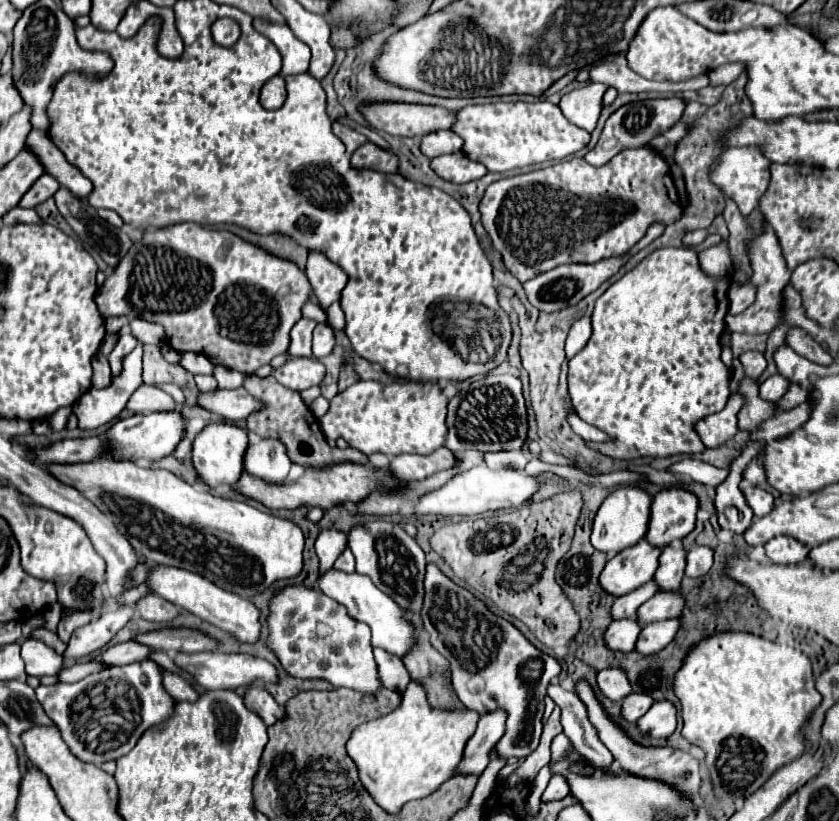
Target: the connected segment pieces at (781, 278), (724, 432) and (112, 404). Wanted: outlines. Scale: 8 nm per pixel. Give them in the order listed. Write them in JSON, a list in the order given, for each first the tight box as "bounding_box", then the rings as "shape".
[{"bounding_box":[726,226,790,334],"shape":[[[764,226],[764,232],[758,234],[752,244],[750,244],[750,260],[752,260],[752,268],[754,274],[750,278],[750,282],[756,286],[756,302],[742,314],[726,316],[726,326],[732,332],[746,332],[746,334],[764,334],[764,332],[772,332],[784,318],[784,298],[782,298],[782,290],[788,286],[790,282],[790,270],[784,262],[778,238],[774,234],[774,230],[770,226]]]},{"bounding_box":[696,394,746,448],"shape":[[[742,394],[730,396],[722,412],[716,412],[710,418],[704,418],[696,424],[698,426],[696,432],[700,434],[702,442],[706,442],[706,448],[720,446],[738,432],[738,412],[742,410],[744,402],[746,398]]]},{"bounding_box":[74,344,142,430],"shape":[[[142,344],[124,358],[124,370],[104,390],[88,390],[74,402],[78,428],[94,430],[118,418],[132,392],[142,384]]]}]

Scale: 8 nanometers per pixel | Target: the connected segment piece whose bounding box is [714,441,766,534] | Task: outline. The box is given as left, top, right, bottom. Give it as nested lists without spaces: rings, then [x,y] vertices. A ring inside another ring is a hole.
[[[752,442],[744,448],[742,454],[732,462],[730,476],[716,488],[716,512],[718,522],[724,530],[732,530],[736,534],[744,534],[746,528],[754,520],[754,512],[746,504],[744,494],[740,492],[738,484],[742,480],[742,474],[748,466],[748,462],[757,456],[766,446],[765,442]]]

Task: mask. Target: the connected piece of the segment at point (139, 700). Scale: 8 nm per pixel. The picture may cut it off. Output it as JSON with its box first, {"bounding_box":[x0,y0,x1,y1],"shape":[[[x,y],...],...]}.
{"bounding_box":[34,660,174,766],"shape":[[[152,660],[132,662],[126,666],[118,666],[118,668],[108,668],[108,670],[92,674],[74,684],[58,682],[54,686],[38,686],[34,692],[36,692],[38,702],[46,710],[48,718],[58,726],[62,740],[68,744],[70,752],[76,758],[80,758],[82,762],[90,762],[96,766],[110,762],[110,760],[118,760],[120,756],[128,754],[134,748],[134,744],[138,742],[138,738],[144,734],[144,730],[170,718],[172,704],[174,704],[172,696],[162,688],[160,666]]]}

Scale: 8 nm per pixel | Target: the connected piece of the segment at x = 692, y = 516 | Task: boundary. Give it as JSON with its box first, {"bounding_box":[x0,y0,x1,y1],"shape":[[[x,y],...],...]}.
{"bounding_box":[646,488,698,548],"shape":[[[684,488],[660,490],[652,502],[646,540],[652,546],[664,548],[672,540],[682,540],[696,526],[698,498]]]}

